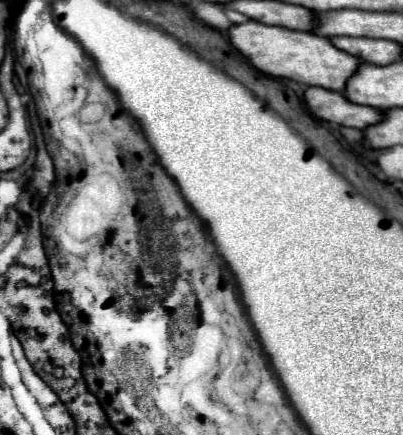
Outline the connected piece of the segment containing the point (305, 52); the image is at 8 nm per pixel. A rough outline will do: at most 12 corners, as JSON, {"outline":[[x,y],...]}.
{"outline":[[257,21],[229,39],[259,71],[343,91],[357,57]]}

